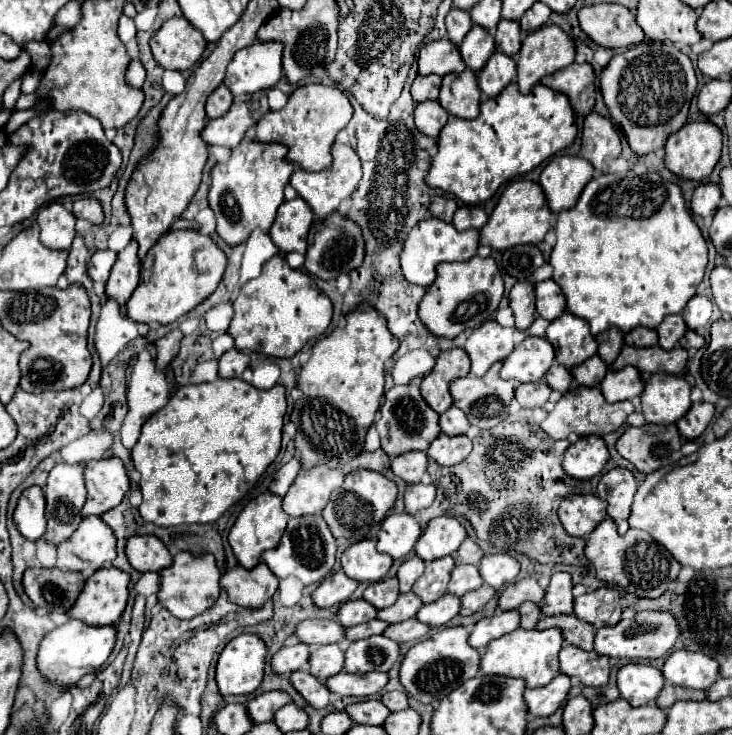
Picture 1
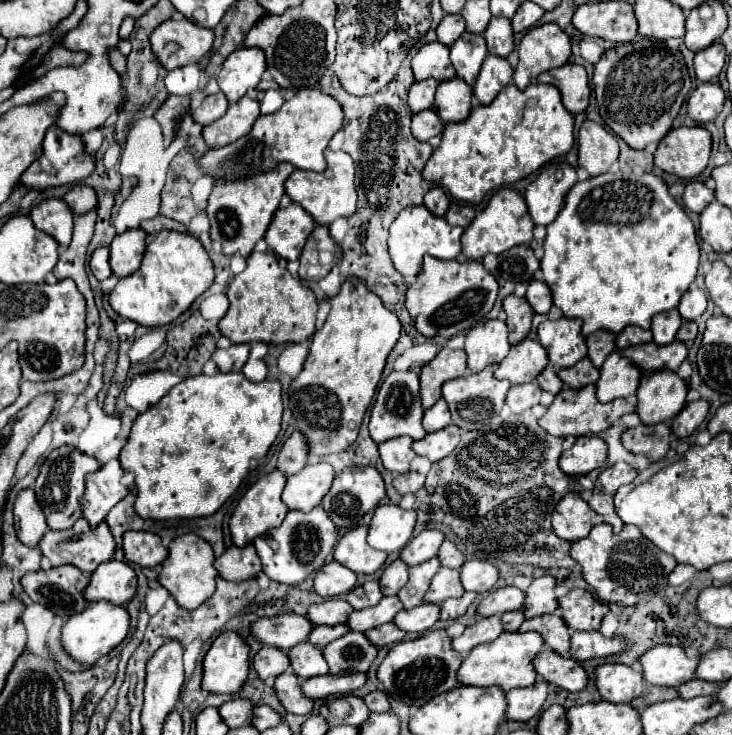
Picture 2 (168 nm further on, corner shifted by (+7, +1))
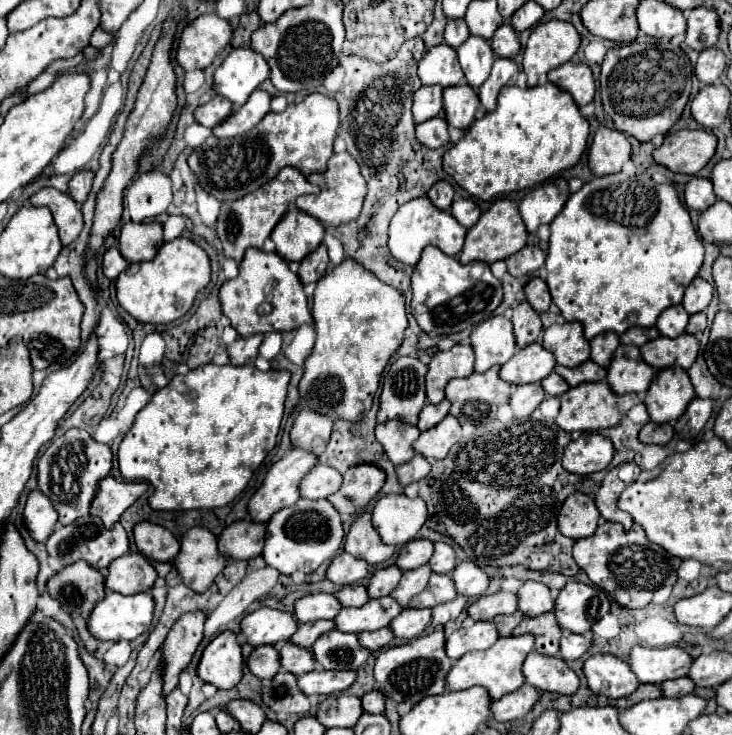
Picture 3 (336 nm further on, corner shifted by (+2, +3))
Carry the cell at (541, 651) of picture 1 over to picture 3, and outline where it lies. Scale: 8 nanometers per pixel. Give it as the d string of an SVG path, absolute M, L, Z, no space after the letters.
M531 634L509 636L509 638L499 638L491 648L487 648L483 652L465 654L449 670L445 686L449 690L465 690L469 686L483 686L489 692L489 698L499 700L505 694L509 694L509 692L513 692L525 684L521 666L523 666L525 656L533 650L533 644L535 644L535 638Z

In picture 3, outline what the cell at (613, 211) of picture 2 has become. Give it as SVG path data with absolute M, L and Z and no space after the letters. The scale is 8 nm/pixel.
M623 172L619 174L611 174L611 176L603 176L603 178L593 178L587 184L583 184L583 188L575 194L571 194L571 198L567 200L563 212L551 222L551 242L549 242L549 250L547 250L547 262L545 262L545 270L547 270L547 286L551 292L553 302L557 304L557 308L561 310L561 316L567 322L581 322L583 330L585 330L585 338L591 340L593 336L601 334L601 332L617 332L623 334L627 328L633 326L641 326L641 328L653 328L657 322L657 316L675 304L681 304L683 300L683 292L685 288L691 284L691 280L697 276L699 268L703 262L703 244L693 228L693 222L689 218L687 208L679 202L677 190L673 184L655 184L651 178L647 176L627 176Z

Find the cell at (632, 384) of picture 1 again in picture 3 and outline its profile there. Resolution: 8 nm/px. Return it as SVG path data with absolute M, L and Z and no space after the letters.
M619 346L613 354L611 366L607 368L607 384L617 394L647 392L655 368L645 364L637 346Z

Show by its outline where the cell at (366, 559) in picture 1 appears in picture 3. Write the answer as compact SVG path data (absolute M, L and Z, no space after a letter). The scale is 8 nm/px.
M363 512L351 524L345 538L345 552L353 554L355 558L363 558L369 564L381 564L393 556L395 548L381 542L381 536L377 536L377 530L371 524L371 514Z

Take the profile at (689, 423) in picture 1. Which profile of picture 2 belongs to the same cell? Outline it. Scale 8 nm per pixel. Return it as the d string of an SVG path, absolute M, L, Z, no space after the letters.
M696 400L684 406L684 410L674 418L672 432L676 438L688 438L706 418L708 414L708 402L706 400Z

